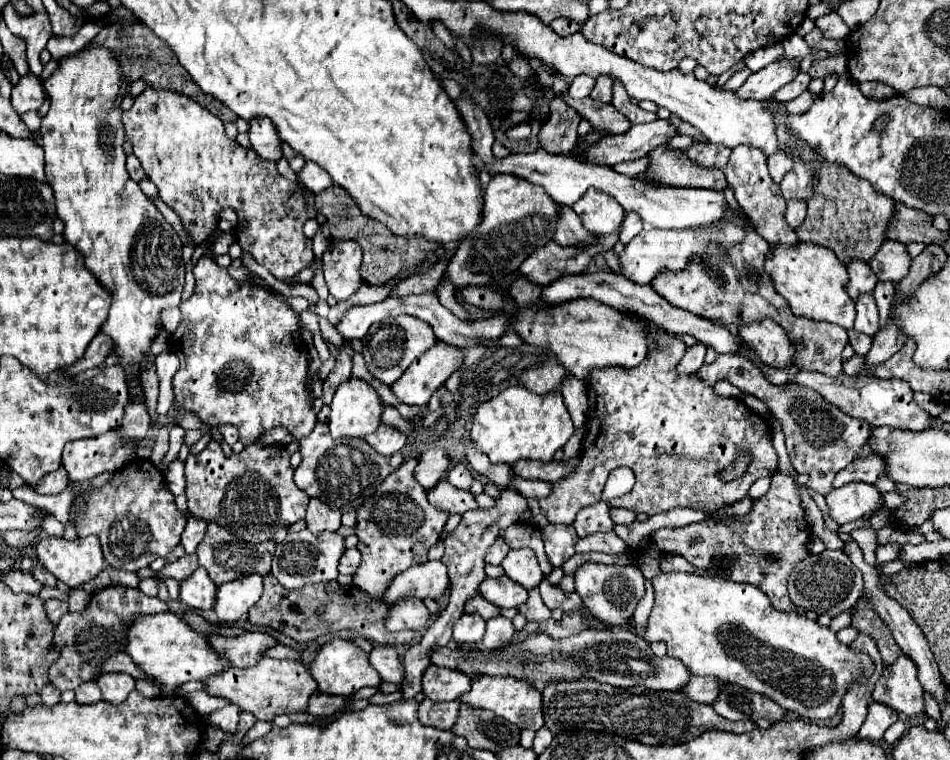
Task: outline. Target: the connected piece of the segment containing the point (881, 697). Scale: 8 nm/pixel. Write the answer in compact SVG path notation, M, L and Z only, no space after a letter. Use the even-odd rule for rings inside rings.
M902 654L894 664L884 668L884 674L876 684L872 698L894 708L896 712L916 716L924 710L922 692L924 690L918 680L918 668L914 668L914 660Z

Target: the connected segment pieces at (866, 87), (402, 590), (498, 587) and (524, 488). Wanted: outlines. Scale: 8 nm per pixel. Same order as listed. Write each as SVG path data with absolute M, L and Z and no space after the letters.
M862 82L860 90L862 90L864 96L876 98L876 100L888 100L888 98L896 96L894 88L888 86L888 84L882 84L882 82Z
M440 560L426 562L398 574L394 582L388 586L384 602L392 606L398 598L406 598L406 596L420 598L420 600L424 598L438 600L442 594L446 594L448 588L450 588L450 580L448 580L446 566Z
M508 576L486 578L480 584L480 594L498 608L518 608L528 598L528 590Z
M516 476L514 480L510 480L508 484L512 490L516 490L518 494L522 494L524 498L544 498L552 492L552 484L546 484L542 480L524 480L520 476Z

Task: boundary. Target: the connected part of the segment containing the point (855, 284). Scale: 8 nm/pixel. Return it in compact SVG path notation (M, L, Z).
M852 260L848 264L848 274L850 274L850 282L846 286L846 292L852 300L858 300L860 294L874 292L874 286L878 284L878 276L872 272L872 268L866 262Z

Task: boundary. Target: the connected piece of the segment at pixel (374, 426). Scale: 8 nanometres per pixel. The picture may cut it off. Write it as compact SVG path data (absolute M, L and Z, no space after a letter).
M362 378L342 382L330 404L330 434L334 438L374 434L382 424L382 402L378 392Z

